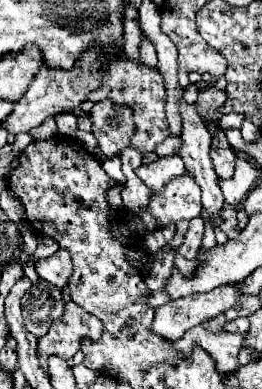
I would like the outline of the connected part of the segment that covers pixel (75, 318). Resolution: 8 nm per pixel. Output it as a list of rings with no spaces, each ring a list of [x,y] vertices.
[[[70,301],[64,305],[62,317],[52,321],[48,333],[38,339],[40,365],[46,369],[46,359],[50,355],[60,355],[62,359],[72,357],[76,351],[80,351],[84,339],[98,341],[100,335],[102,321]]]

